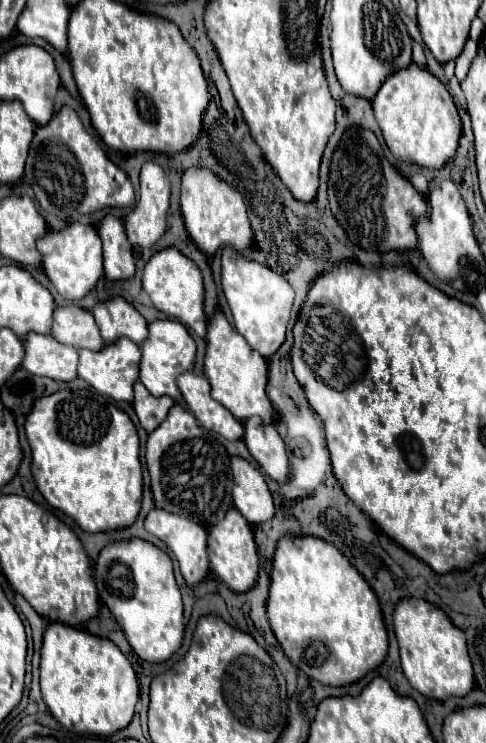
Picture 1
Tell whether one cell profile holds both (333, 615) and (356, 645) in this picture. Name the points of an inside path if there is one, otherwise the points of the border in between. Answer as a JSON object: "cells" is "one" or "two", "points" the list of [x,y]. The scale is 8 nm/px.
{"cells":"one","points":[[348,633],[356,644]]}

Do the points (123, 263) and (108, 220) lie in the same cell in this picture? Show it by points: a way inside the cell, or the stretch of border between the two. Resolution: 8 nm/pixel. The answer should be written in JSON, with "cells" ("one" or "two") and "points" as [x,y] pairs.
{"cells":"one","points":[[118,261],[115,245]]}

